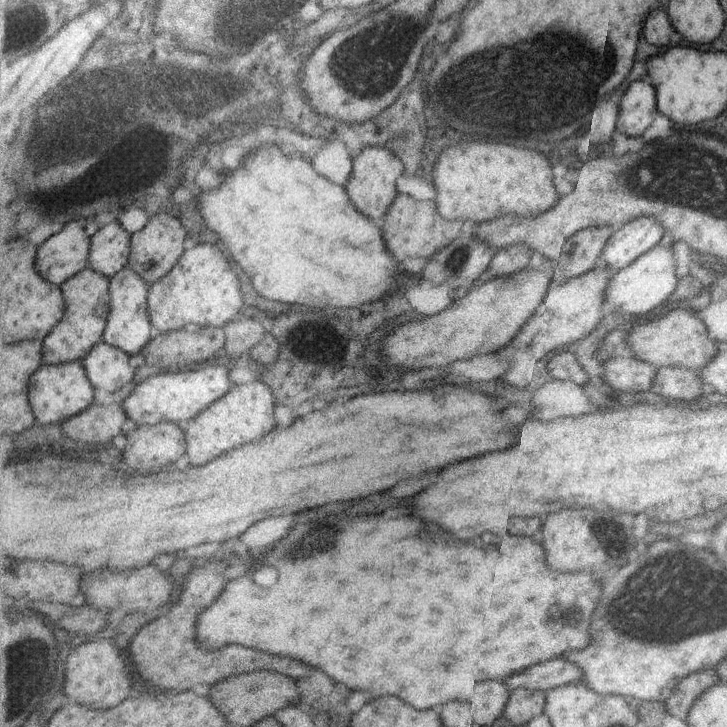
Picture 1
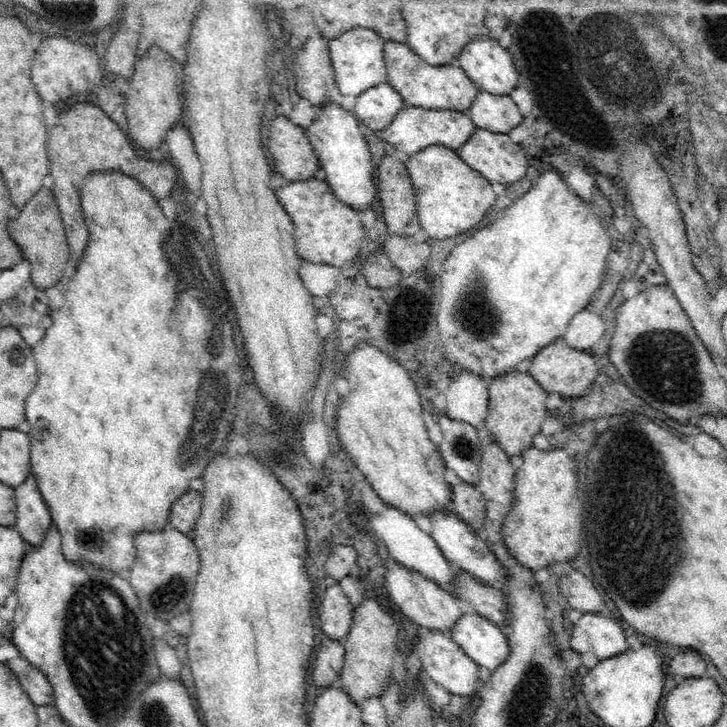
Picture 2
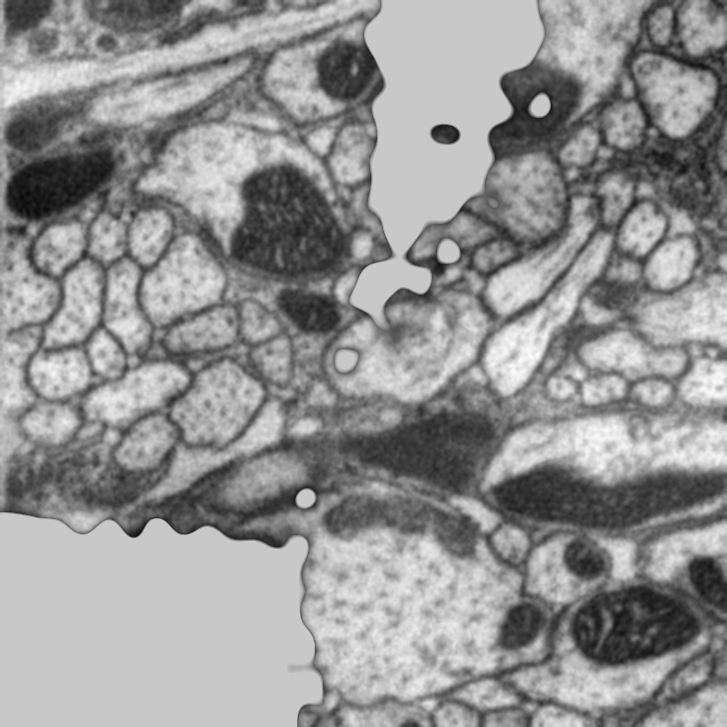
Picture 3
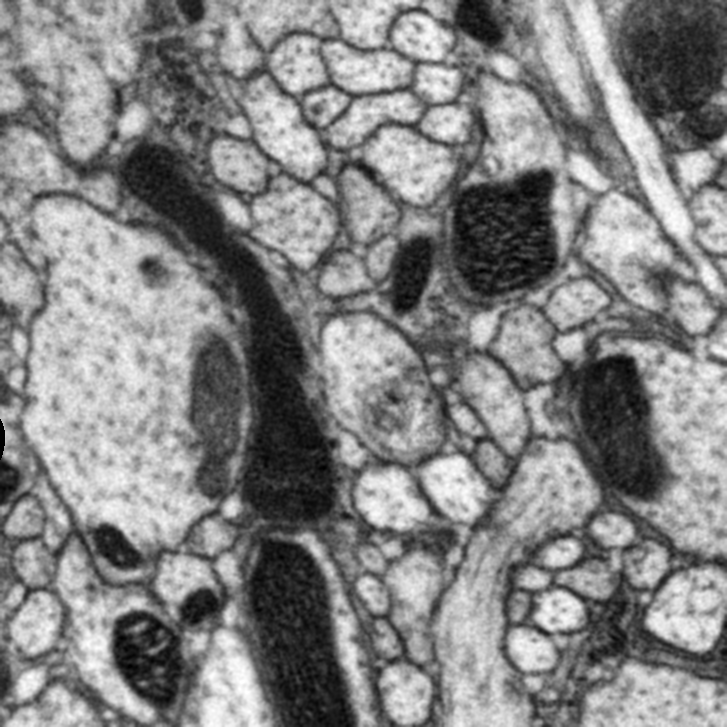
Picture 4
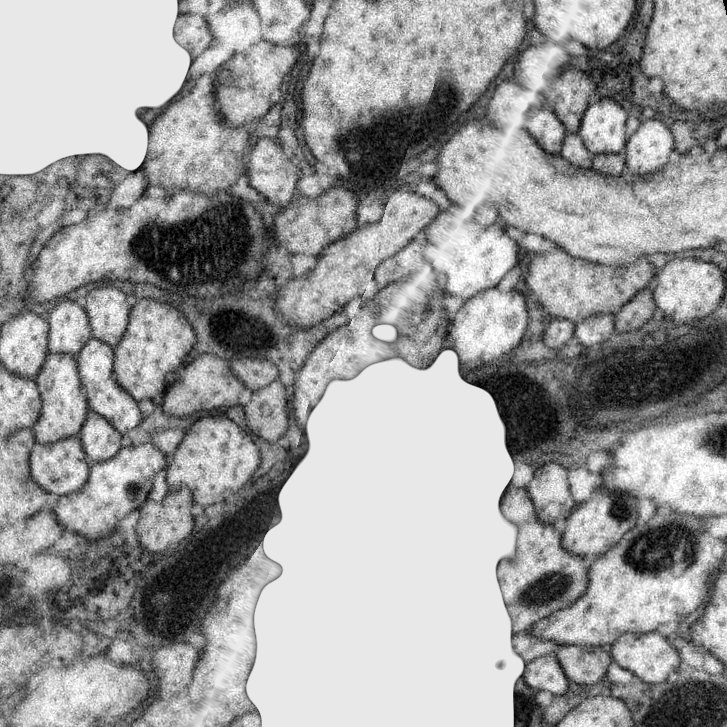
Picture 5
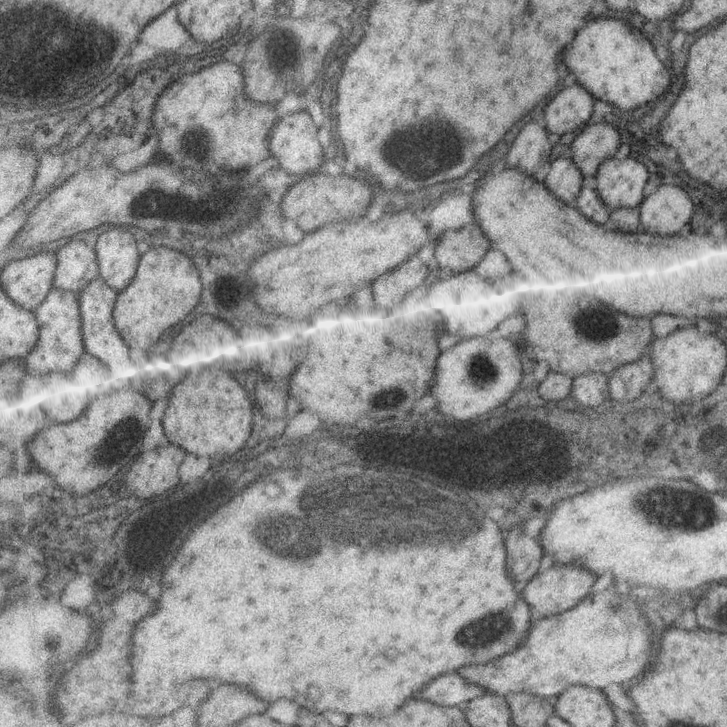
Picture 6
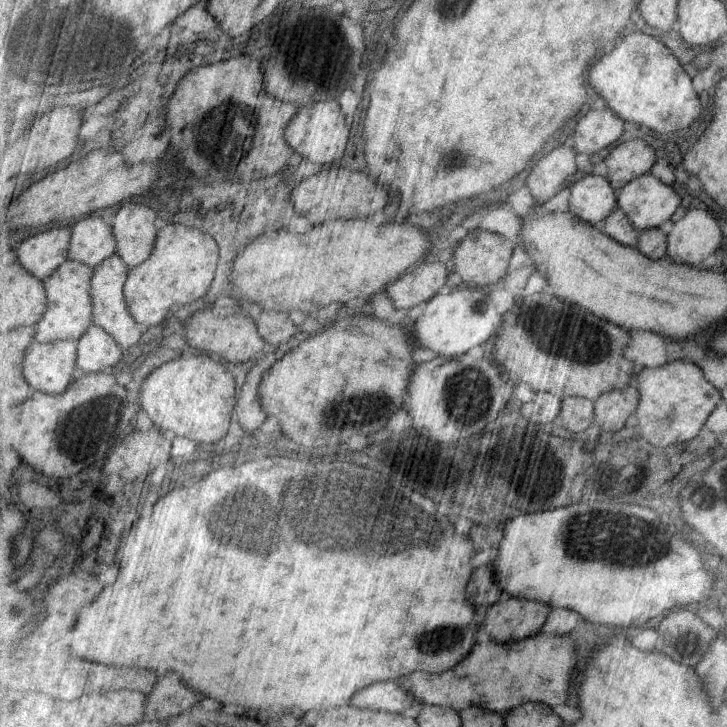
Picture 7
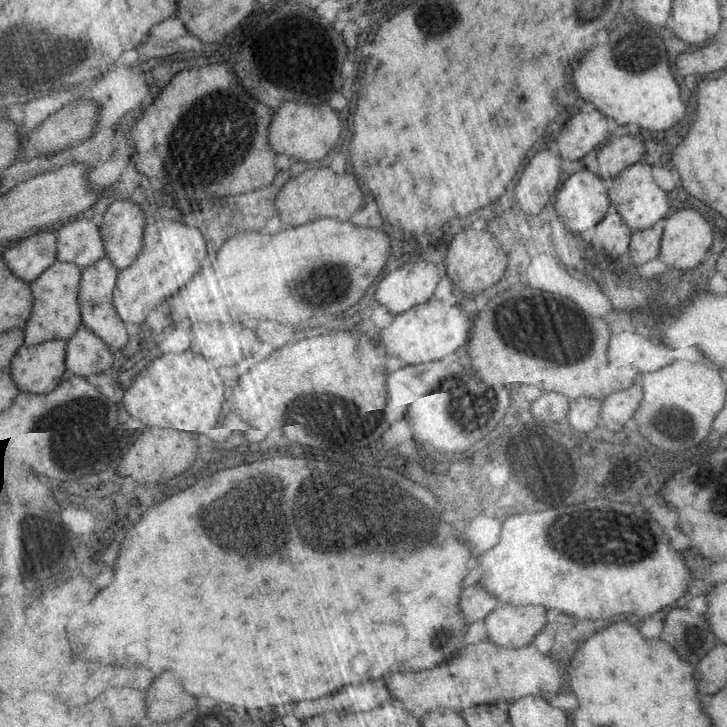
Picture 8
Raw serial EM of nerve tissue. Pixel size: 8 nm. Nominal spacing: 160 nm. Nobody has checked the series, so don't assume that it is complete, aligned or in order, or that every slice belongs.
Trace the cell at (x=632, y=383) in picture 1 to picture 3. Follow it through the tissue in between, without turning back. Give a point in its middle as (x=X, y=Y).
(x=607, y=389)

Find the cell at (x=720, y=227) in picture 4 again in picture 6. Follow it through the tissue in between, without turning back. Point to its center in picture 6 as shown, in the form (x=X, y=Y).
(x=213, y=10)

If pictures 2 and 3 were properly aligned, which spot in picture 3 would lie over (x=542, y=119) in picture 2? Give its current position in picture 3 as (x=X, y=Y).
(x=115, y=190)

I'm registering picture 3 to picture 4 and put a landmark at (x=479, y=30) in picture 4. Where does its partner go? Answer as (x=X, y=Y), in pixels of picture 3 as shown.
(x=58, y=186)

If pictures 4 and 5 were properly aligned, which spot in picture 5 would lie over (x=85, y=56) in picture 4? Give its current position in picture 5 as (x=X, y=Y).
(x=68, y=680)

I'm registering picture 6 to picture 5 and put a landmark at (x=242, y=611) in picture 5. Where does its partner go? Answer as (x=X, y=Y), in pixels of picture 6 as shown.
(x=208, y=588)

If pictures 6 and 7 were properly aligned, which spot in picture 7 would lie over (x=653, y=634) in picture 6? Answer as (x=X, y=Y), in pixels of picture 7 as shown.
(x=617, y=661)

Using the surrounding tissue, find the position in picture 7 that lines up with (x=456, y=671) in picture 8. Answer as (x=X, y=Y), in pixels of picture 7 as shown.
(x=444, y=673)

